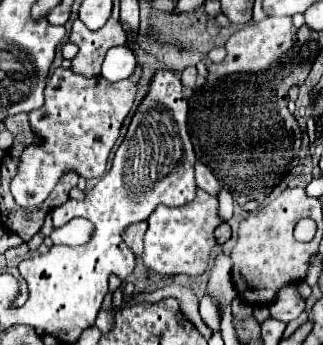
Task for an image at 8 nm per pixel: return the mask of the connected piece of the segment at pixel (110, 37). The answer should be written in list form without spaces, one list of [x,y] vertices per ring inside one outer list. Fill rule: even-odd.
[[[109,18],[107,24],[97,32],[87,30],[83,22],[75,20],[69,40],[79,46],[79,54],[71,60],[71,70],[75,74],[85,74],[85,78],[93,78],[101,74],[101,64],[107,50],[113,46],[125,46],[127,34],[121,22],[113,18]]]

